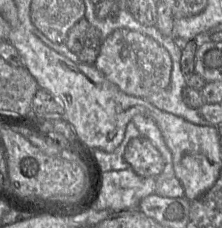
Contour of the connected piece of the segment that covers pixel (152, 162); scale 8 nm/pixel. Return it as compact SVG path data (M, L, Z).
M139 136L129 141L124 160L136 174L156 178L164 169L164 159L158 149L146 137Z

